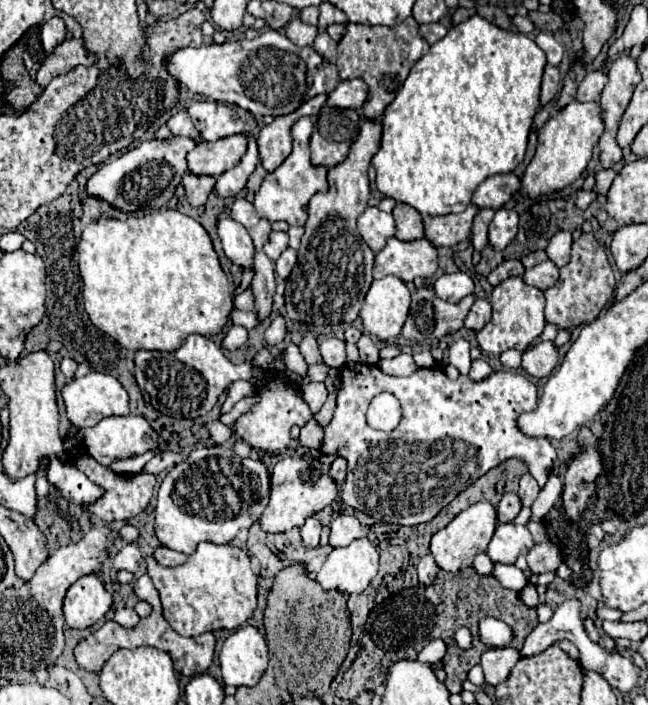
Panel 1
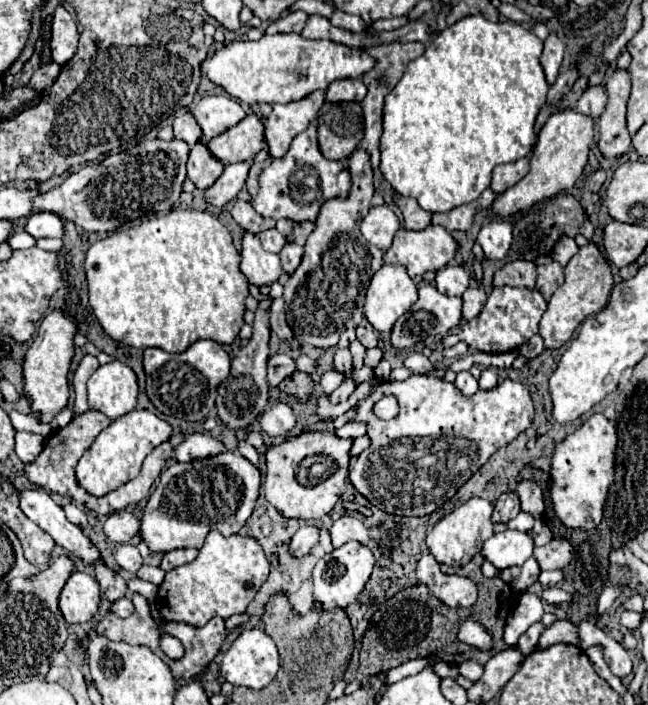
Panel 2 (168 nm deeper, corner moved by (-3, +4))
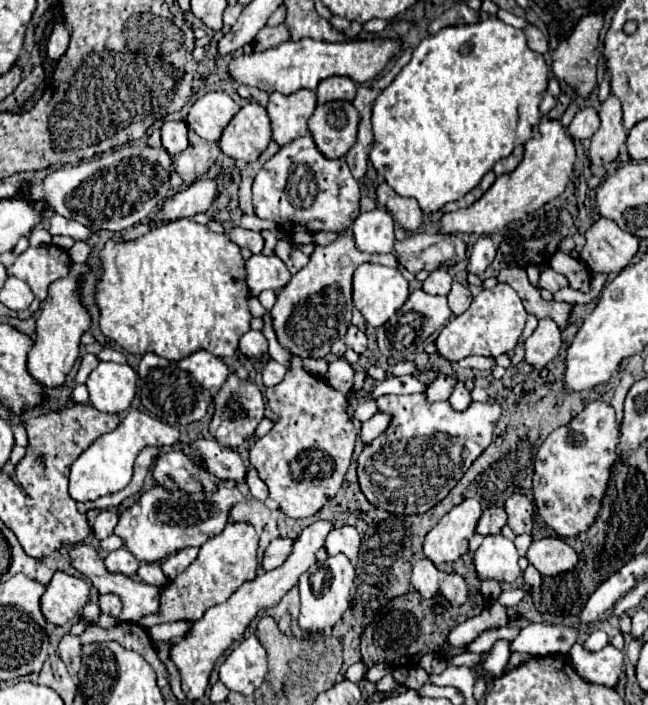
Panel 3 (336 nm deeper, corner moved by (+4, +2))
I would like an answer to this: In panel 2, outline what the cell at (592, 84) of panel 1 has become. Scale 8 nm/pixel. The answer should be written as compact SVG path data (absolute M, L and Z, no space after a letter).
M597 84L597 86L589 86L579 102L577 102L577 110L585 112L589 116L593 116L593 120L597 120L601 116L601 112L605 110L605 102L607 102L607 94L605 94L605 86Z

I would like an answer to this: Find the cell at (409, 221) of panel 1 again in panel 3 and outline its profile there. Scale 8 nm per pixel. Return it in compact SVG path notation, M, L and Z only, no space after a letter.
M386 182L378 184L376 196L380 206L384 206L392 218L408 232L416 232L422 224L422 210L414 198L402 198L398 196Z

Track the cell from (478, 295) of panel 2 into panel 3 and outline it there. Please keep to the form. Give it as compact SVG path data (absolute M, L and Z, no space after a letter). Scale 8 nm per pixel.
M454 280L452 288L448 292L448 306L450 306L450 310L458 316L458 314L462 314L470 306L470 302L472 302L470 290L466 286L462 286L460 282Z

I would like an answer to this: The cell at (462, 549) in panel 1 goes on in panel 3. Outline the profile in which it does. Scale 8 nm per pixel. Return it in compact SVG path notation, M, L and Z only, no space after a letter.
M474 498L462 500L424 538L424 554L436 566L442 562L454 562L468 552L468 540L472 538L478 518L482 514L480 502Z

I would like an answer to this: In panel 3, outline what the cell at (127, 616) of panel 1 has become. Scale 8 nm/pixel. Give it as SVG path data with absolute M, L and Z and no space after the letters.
M100 594L98 596L98 606L100 606L102 614L108 614L112 618L118 618L118 614L122 610L122 602L116 594Z

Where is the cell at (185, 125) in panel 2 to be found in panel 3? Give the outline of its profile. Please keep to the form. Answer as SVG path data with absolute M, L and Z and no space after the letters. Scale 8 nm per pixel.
M166 120L162 126L162 148L174 156L188 146L188 126L184 120Z

